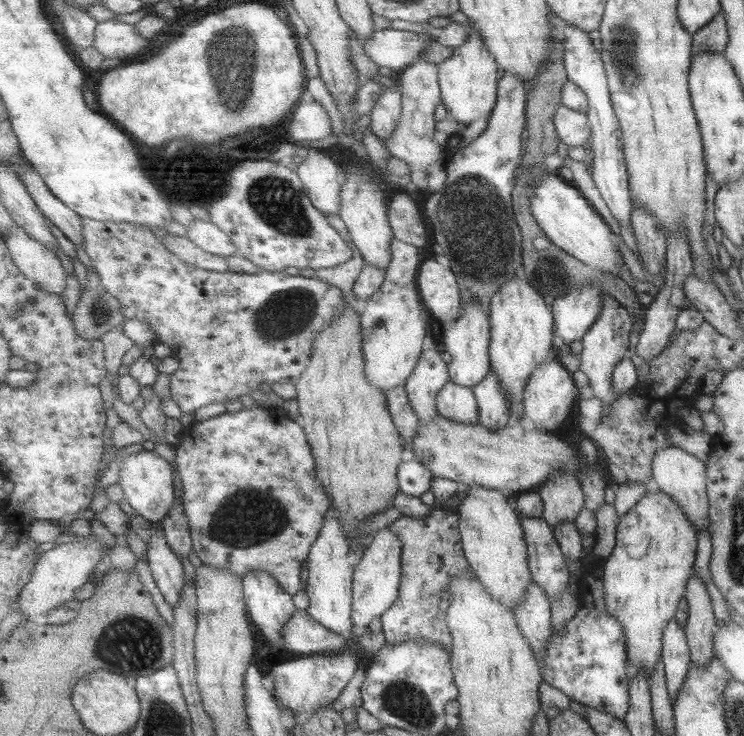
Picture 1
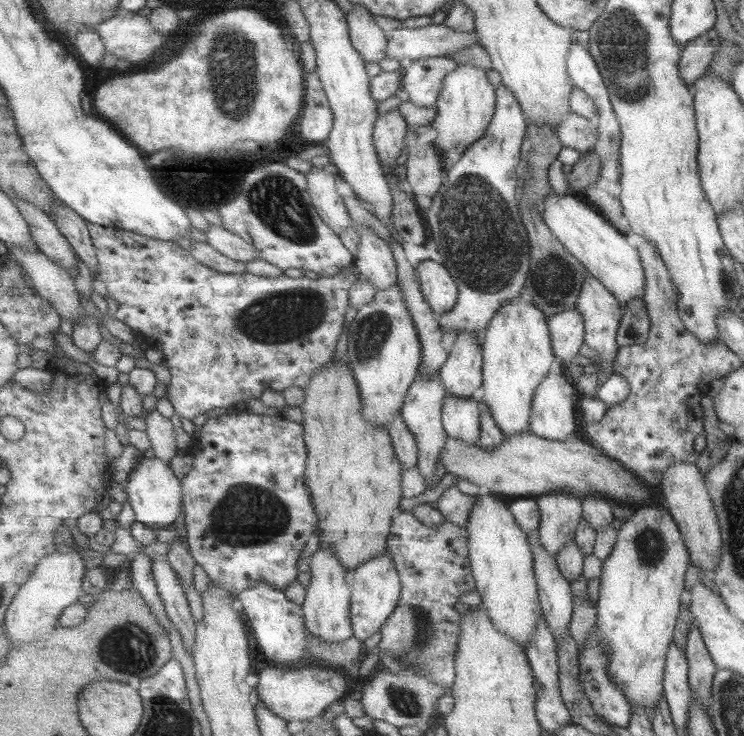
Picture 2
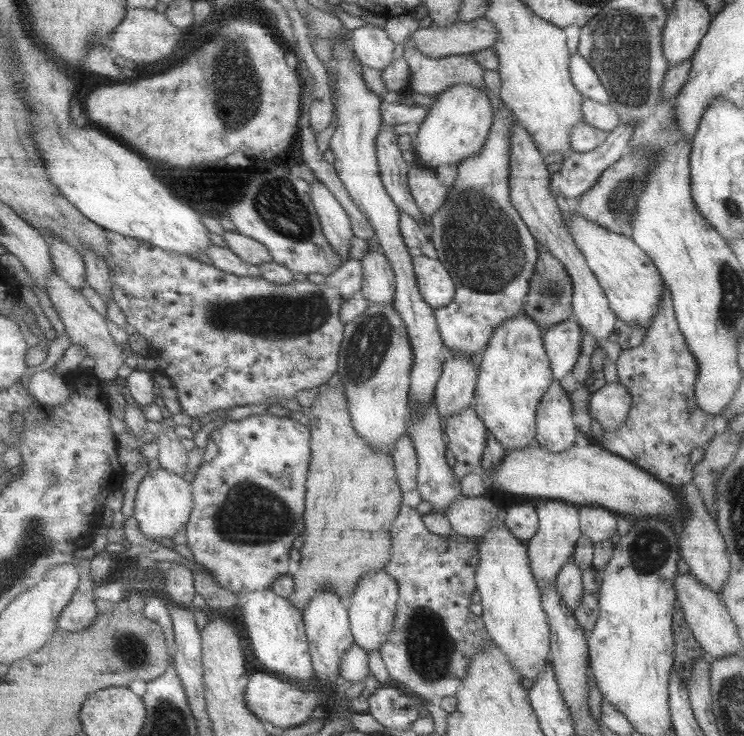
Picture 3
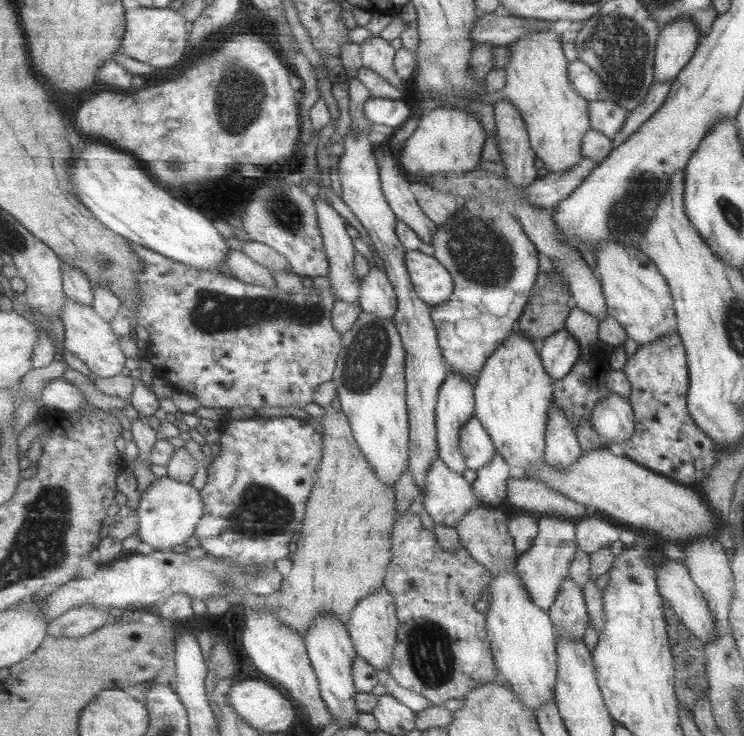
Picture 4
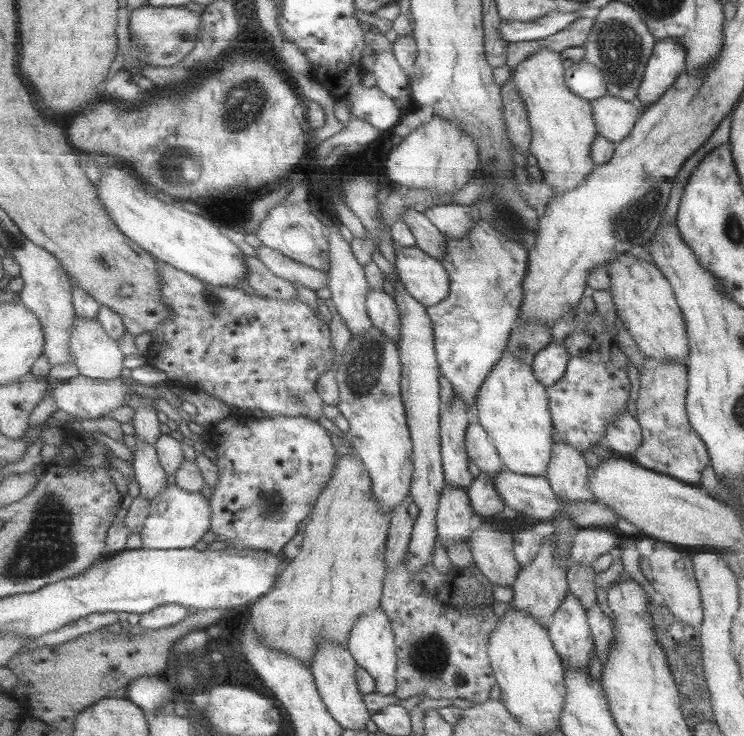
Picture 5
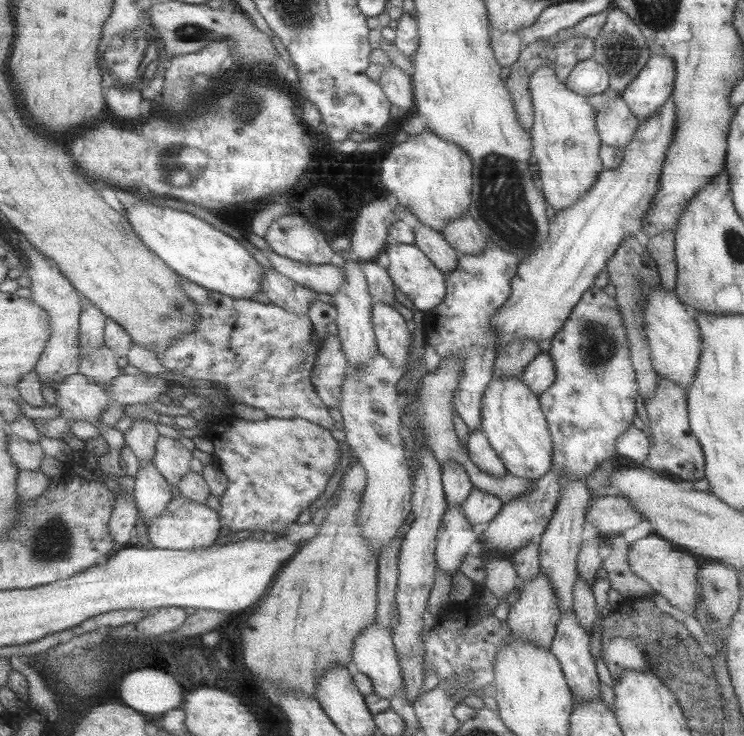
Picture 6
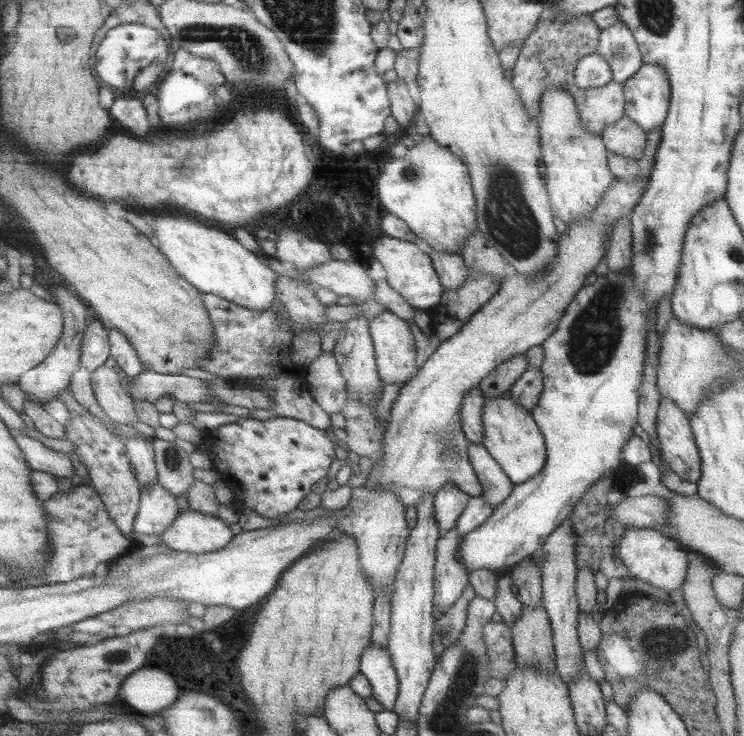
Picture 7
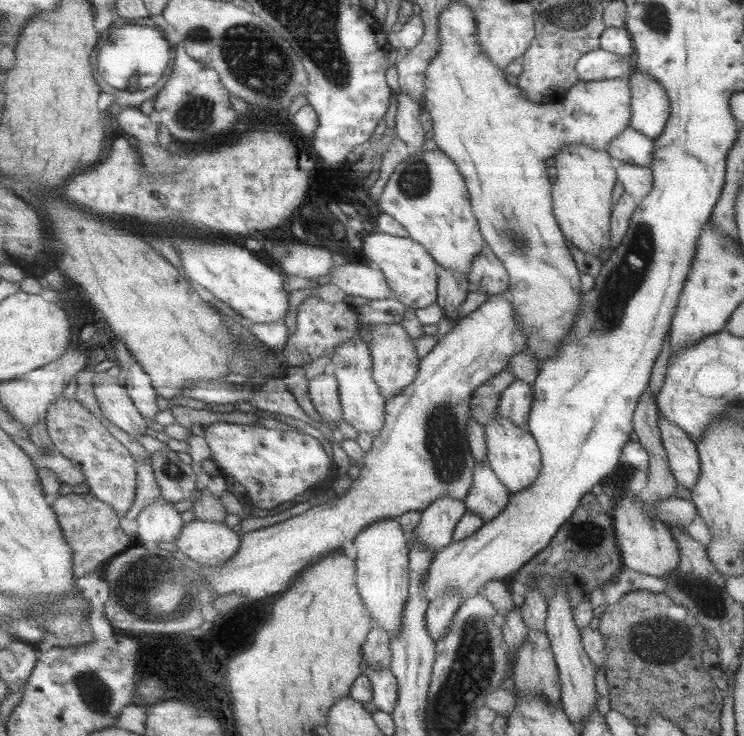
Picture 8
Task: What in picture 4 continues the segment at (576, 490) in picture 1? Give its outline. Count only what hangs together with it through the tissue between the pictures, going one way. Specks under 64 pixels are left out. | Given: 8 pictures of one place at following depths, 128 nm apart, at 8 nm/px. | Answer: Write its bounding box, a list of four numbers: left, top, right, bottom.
[514,515,576,612]

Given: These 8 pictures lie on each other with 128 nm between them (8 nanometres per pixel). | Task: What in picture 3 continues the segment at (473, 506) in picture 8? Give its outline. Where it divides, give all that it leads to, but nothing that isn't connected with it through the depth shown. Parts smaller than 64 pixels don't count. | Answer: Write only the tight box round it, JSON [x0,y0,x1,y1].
[446,406,489,480]

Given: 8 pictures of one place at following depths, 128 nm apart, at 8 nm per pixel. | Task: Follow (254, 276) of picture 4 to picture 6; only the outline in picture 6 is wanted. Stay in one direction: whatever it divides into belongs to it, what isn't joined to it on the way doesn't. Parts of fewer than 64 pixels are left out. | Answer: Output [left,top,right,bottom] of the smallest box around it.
[261,267,319,314]

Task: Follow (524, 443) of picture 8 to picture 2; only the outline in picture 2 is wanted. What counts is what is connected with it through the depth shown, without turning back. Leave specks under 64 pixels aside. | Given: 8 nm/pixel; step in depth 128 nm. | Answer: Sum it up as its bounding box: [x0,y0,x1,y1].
[482,297,553,435]

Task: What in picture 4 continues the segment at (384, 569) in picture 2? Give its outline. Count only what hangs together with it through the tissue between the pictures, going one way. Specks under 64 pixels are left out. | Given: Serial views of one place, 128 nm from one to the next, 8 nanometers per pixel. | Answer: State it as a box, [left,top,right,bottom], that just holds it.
[349,586,400,671]

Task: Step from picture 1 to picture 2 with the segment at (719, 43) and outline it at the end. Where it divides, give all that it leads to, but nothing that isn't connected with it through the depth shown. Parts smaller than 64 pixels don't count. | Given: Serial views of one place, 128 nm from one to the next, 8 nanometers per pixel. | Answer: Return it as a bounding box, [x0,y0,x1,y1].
[677,29,719,86]

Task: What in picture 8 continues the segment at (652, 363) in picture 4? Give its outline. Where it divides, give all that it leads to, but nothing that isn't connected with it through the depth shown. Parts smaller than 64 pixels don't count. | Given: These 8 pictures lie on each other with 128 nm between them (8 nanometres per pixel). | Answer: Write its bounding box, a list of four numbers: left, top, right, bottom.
[658,414,700,490]

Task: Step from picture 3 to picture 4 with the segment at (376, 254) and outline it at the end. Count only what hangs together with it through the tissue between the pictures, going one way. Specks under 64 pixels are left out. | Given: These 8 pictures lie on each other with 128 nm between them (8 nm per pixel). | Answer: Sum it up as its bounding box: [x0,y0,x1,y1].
[361,264,399,319]

